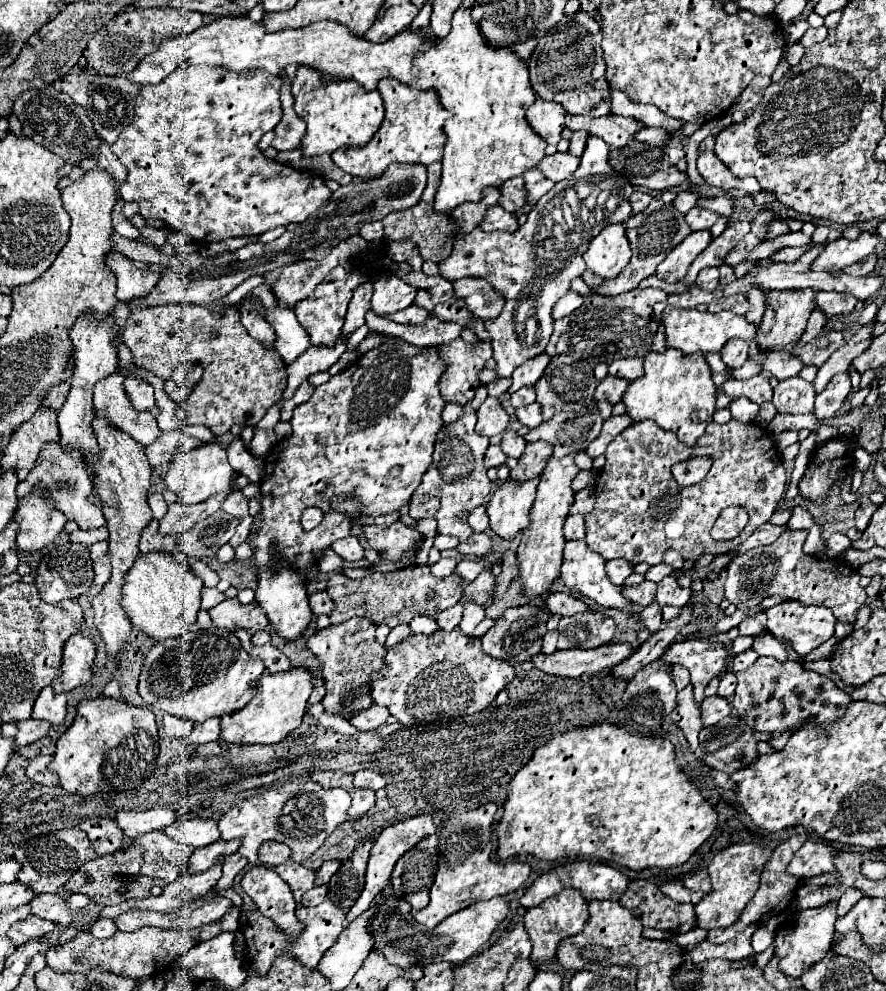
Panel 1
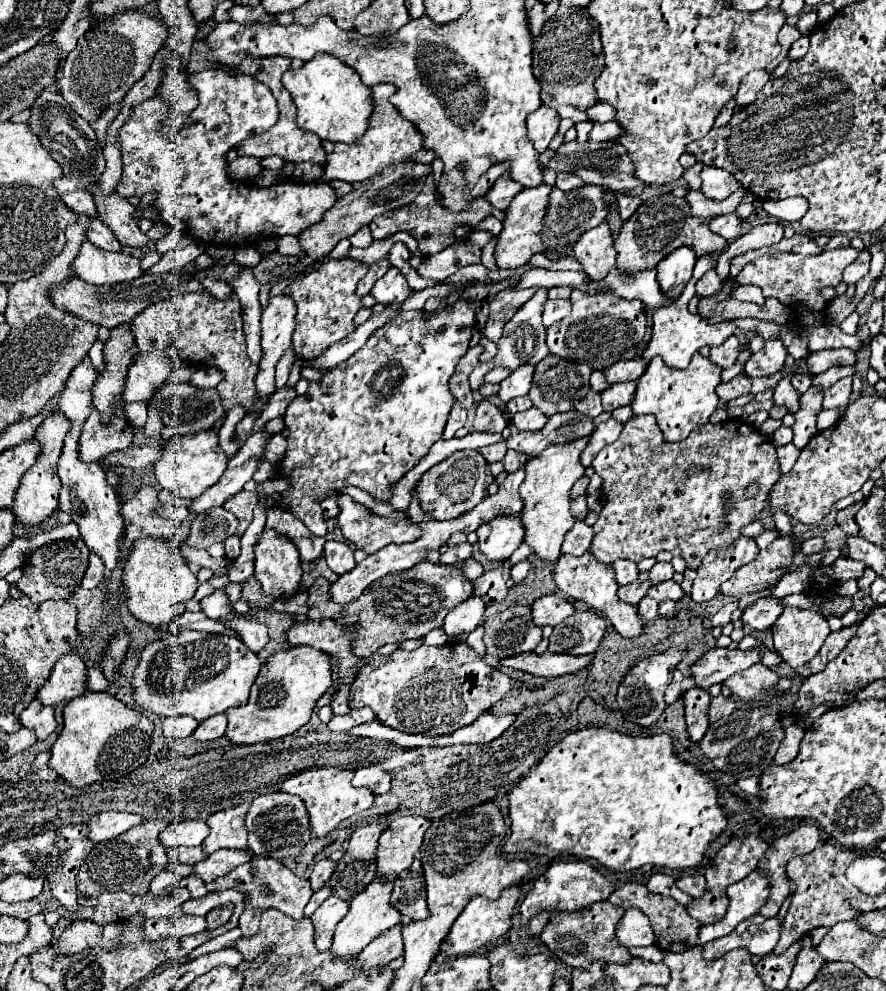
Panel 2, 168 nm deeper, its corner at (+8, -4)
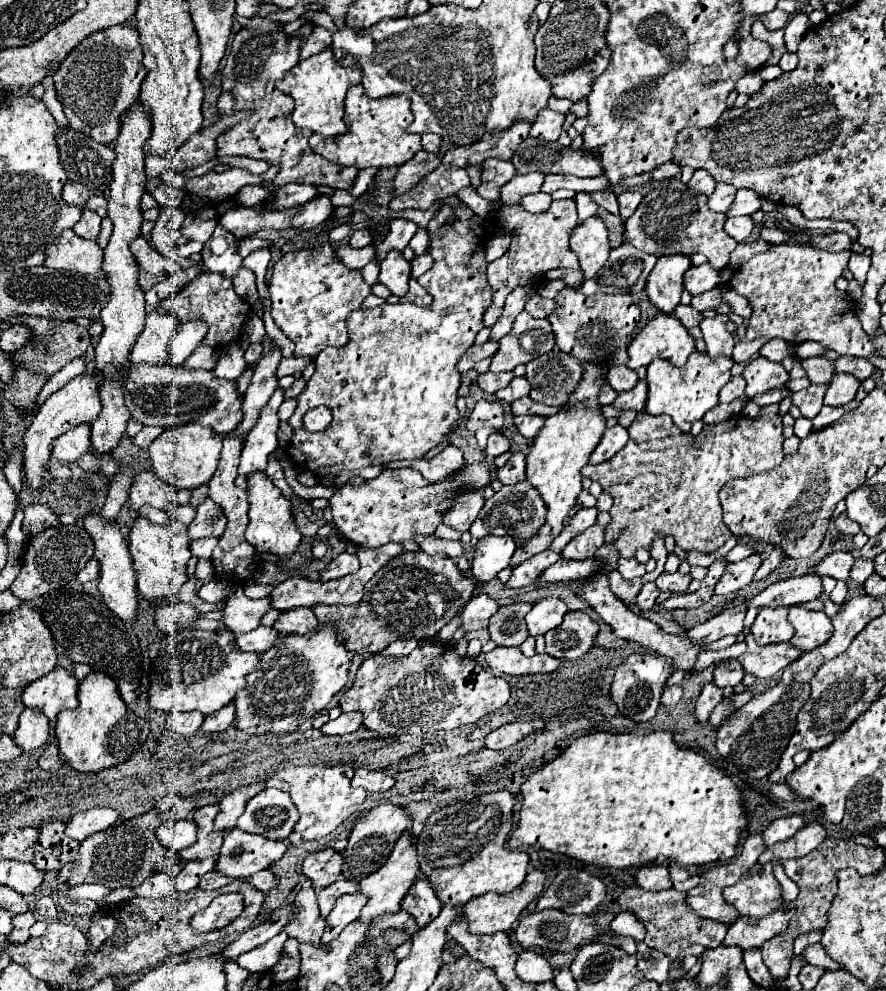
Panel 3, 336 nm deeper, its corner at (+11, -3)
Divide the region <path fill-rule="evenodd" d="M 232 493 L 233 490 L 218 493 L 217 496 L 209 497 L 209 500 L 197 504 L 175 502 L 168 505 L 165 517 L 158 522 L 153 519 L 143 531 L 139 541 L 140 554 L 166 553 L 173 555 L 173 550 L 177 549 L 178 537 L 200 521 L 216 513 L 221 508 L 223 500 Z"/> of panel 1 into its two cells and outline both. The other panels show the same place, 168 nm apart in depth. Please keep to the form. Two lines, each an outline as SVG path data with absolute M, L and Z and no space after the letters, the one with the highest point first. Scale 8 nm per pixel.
M233 490L218 493L217 496L209 497L209 500L197 504L175 502L168 505L165 517L158 521L158 530L164 536L179 537L188 529L200 523L200 521L216 513L221 508L223 500L232 493Z
M156 519L150 521L149 525L143 531L139 541L140 554L148 555L148 553L166 553L172 554L177 549L177 536L164 536L158 530L159 523Z

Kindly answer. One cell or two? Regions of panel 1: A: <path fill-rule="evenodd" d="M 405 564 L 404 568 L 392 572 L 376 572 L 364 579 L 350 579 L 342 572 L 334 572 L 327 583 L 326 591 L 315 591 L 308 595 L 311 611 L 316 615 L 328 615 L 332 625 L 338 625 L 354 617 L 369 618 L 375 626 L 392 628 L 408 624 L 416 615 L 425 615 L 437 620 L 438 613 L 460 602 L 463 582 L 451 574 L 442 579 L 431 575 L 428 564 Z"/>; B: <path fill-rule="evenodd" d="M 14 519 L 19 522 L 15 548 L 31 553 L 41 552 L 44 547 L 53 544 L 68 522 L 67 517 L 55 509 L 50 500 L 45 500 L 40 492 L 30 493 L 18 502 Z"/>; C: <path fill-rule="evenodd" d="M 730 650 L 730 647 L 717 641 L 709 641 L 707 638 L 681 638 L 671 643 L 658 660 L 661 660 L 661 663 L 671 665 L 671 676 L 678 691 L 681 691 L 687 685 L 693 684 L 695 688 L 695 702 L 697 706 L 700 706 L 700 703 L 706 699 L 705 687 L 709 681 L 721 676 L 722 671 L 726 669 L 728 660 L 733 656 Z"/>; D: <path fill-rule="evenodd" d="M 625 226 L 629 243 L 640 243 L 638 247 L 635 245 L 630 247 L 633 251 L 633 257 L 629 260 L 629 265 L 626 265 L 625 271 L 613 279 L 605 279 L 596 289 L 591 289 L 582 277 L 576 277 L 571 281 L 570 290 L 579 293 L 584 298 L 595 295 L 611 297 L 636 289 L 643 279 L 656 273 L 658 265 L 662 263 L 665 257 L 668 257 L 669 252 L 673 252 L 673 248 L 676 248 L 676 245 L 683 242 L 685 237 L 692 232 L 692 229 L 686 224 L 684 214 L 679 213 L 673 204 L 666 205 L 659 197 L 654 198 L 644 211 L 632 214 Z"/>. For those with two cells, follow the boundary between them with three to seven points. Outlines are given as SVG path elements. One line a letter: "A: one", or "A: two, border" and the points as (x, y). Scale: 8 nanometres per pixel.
A: two, border (326, 591), (334, 605), (330, 616)
B: one
C: two, border (671, 665), (673, 663), (682, 665), (688, 671), (690, 683)
D: one

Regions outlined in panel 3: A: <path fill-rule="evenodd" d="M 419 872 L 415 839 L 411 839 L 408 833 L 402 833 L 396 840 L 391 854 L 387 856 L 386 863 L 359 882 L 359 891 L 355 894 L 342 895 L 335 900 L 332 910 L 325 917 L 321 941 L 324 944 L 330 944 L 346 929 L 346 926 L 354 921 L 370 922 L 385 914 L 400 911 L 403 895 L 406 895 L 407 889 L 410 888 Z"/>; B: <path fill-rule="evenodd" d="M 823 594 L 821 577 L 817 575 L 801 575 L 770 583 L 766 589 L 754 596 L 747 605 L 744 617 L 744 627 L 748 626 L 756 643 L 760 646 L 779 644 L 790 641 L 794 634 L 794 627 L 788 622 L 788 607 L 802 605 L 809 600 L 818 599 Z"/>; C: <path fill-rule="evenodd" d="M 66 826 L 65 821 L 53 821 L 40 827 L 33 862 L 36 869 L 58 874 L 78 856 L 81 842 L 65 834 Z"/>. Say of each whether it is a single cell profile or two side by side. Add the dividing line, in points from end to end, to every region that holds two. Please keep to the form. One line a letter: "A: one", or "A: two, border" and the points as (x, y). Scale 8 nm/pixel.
A: two, border (358, 892), (366, 901), (355, 918), (356, 920)
B: two, border (787, 607), (764, 607), (753, 619), (751, 627)
C: one

